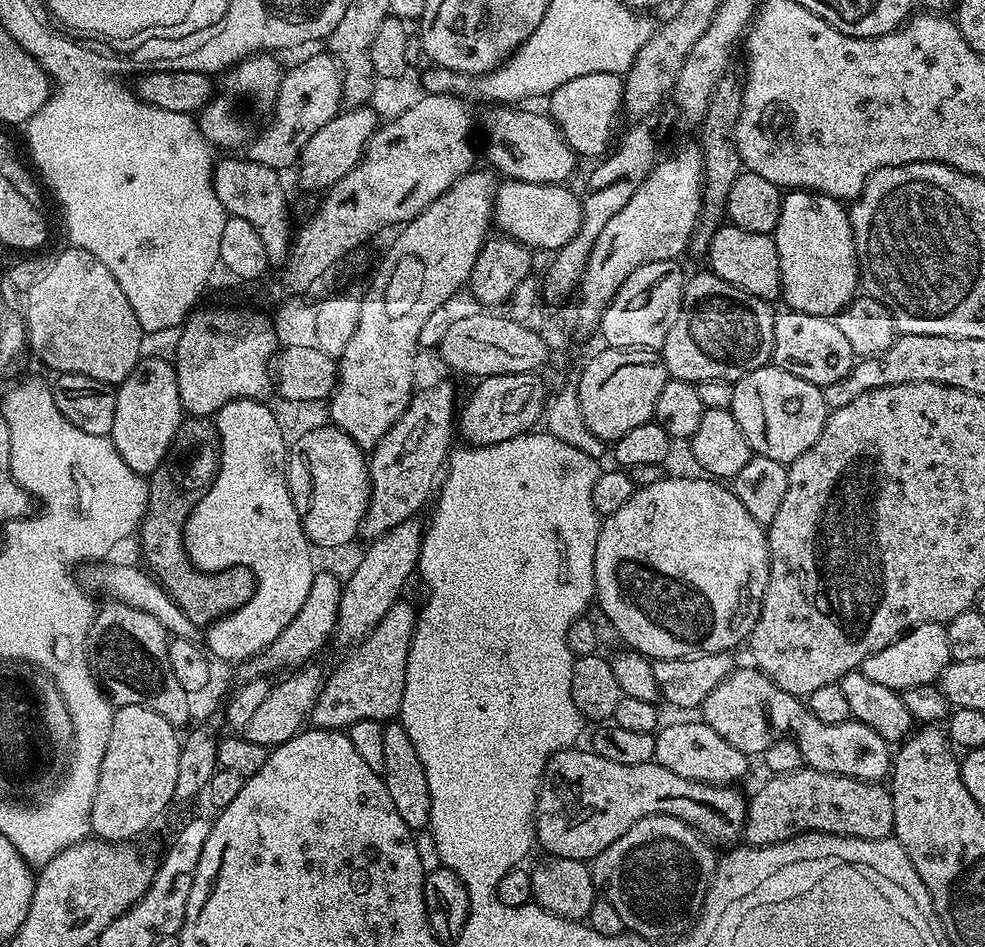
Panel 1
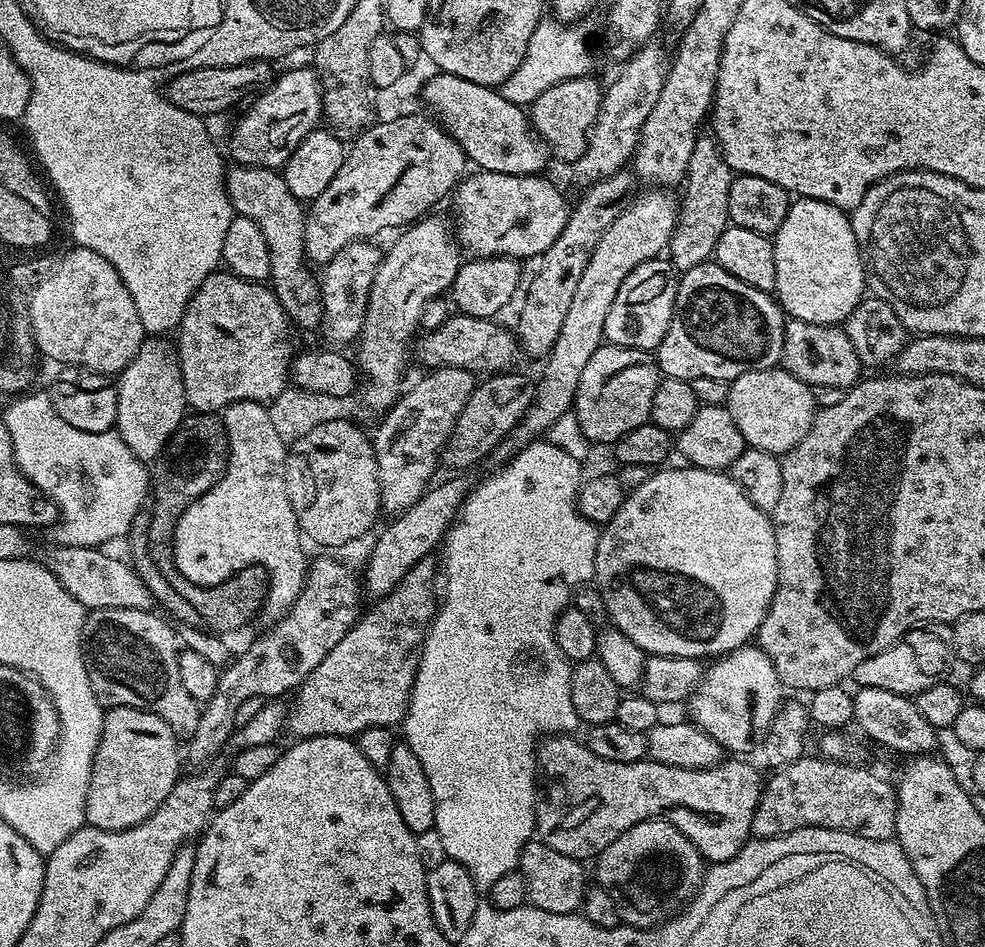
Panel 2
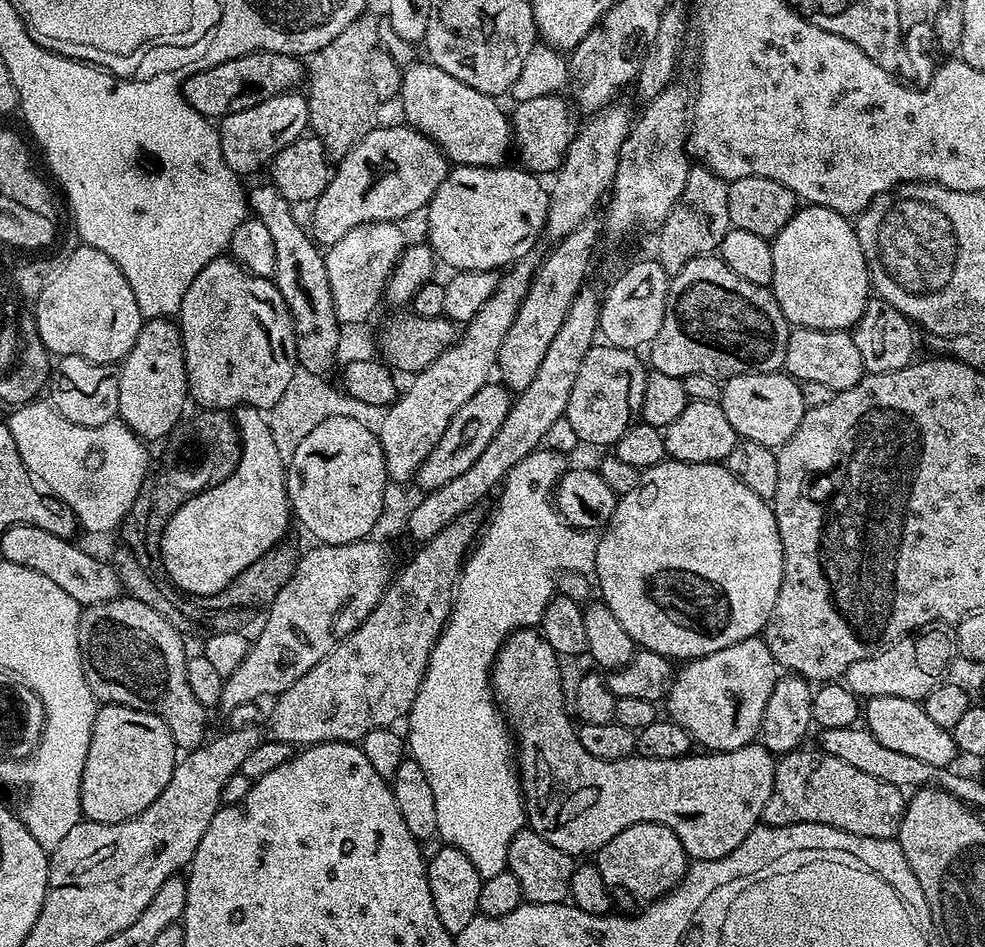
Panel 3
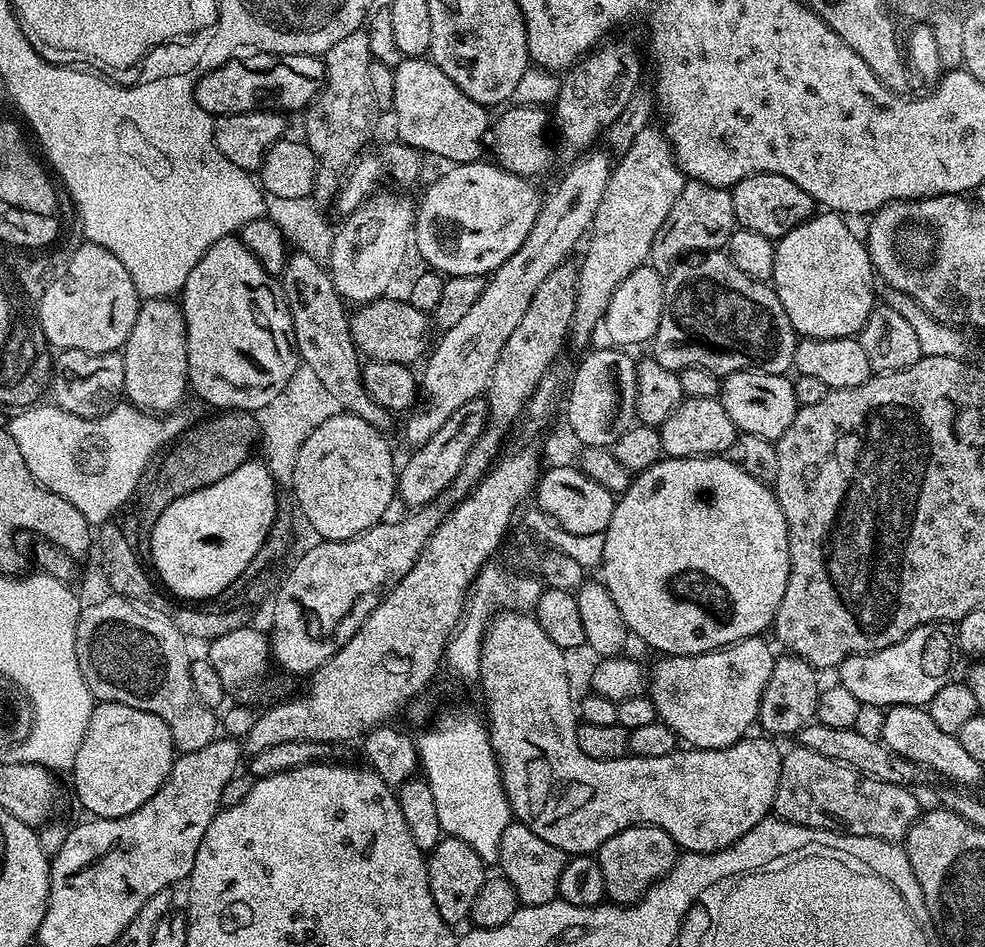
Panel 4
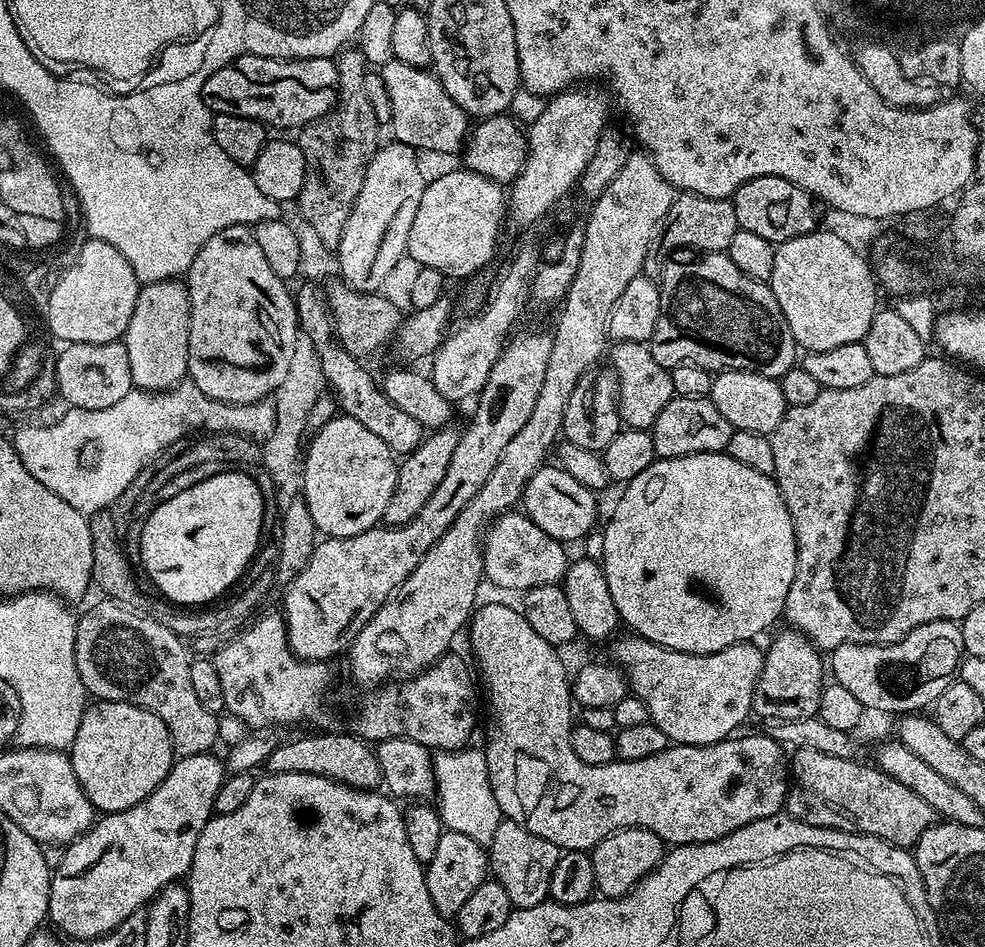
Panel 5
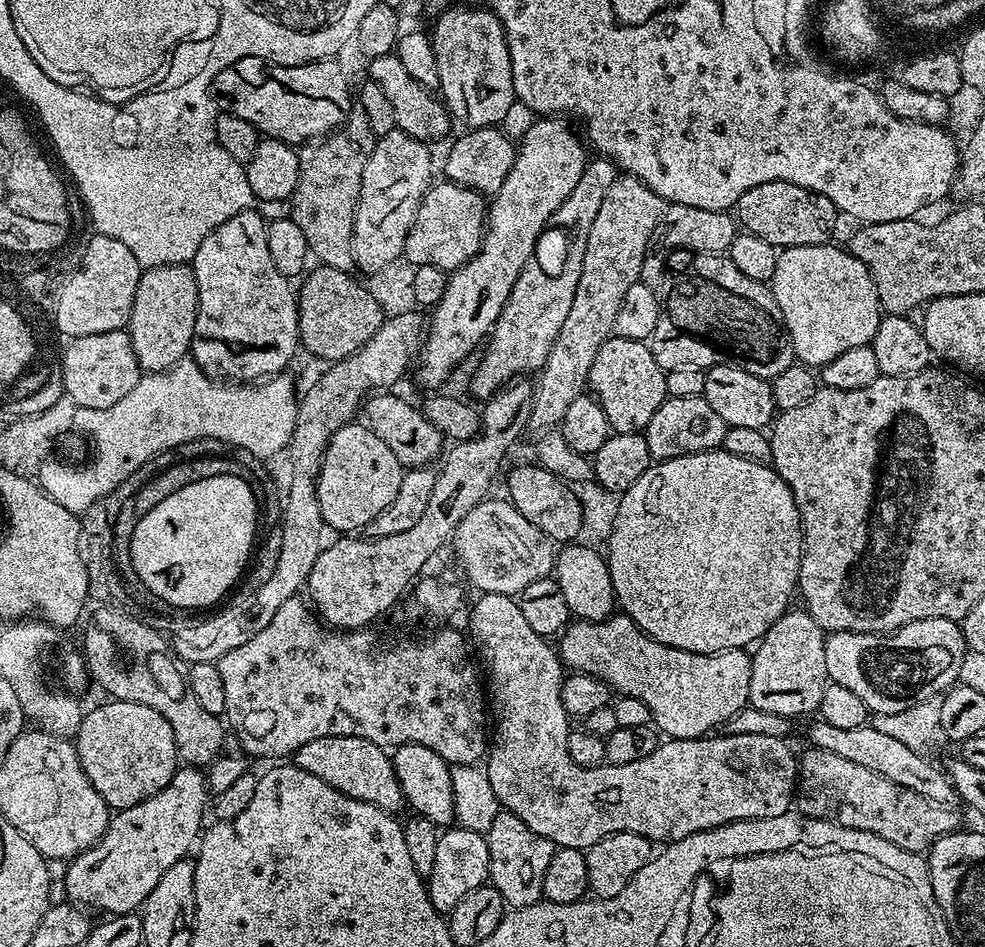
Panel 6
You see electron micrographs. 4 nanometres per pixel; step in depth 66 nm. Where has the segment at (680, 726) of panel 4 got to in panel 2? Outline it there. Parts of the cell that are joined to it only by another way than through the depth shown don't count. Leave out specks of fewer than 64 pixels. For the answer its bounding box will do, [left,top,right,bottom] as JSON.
[686,646,782,754]

